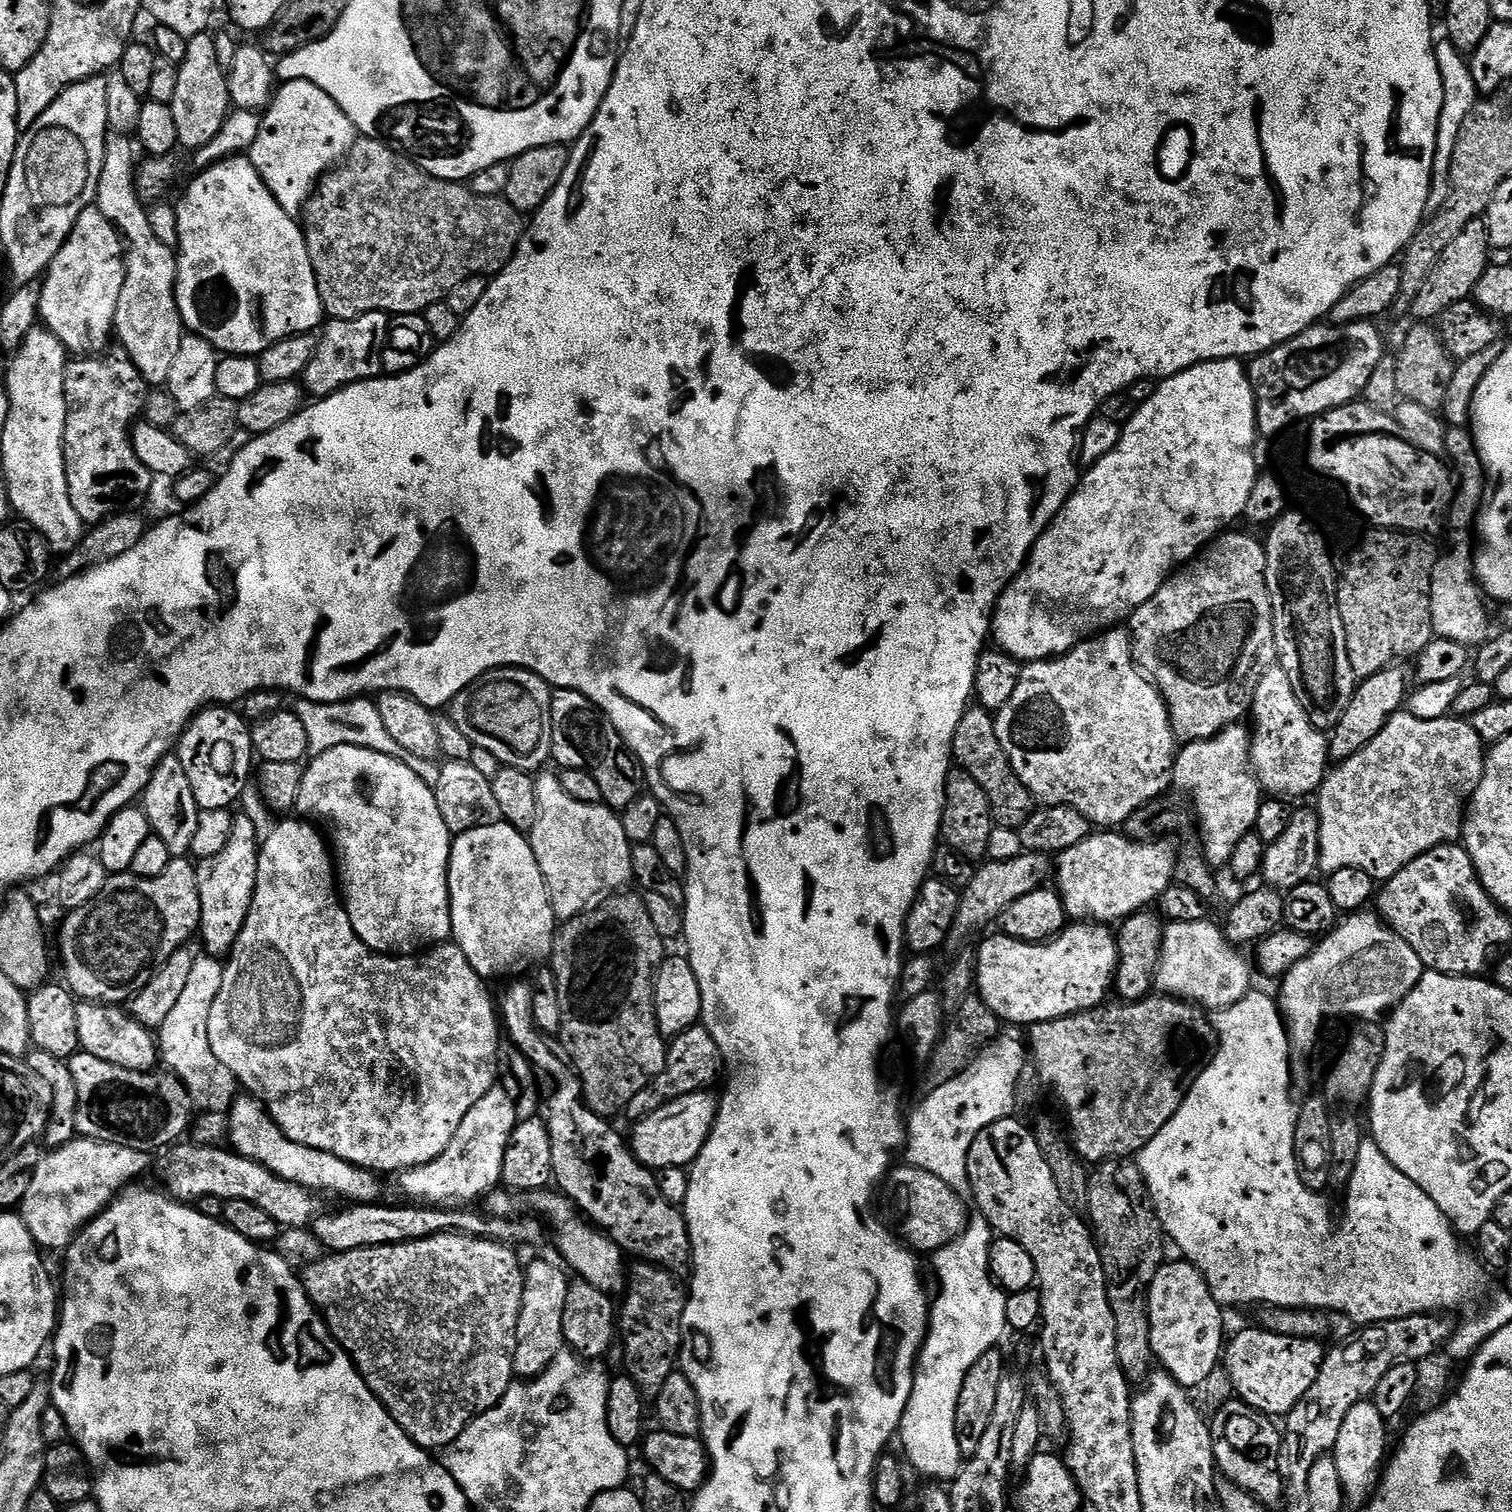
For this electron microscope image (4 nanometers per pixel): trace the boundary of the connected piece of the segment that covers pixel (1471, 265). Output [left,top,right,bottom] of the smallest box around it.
[1410,219,1490,322]

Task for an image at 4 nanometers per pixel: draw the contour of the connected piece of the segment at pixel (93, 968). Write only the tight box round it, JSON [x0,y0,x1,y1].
[60,858,200,1006]

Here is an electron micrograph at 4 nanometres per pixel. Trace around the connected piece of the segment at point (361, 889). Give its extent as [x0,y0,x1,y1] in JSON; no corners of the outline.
[294,746,454,956]

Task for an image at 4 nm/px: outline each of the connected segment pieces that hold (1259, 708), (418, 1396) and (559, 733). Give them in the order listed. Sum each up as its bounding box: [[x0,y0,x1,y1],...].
[[1250,666,1330,798],[303,1232,524,1450],[550,688,642,810]]

